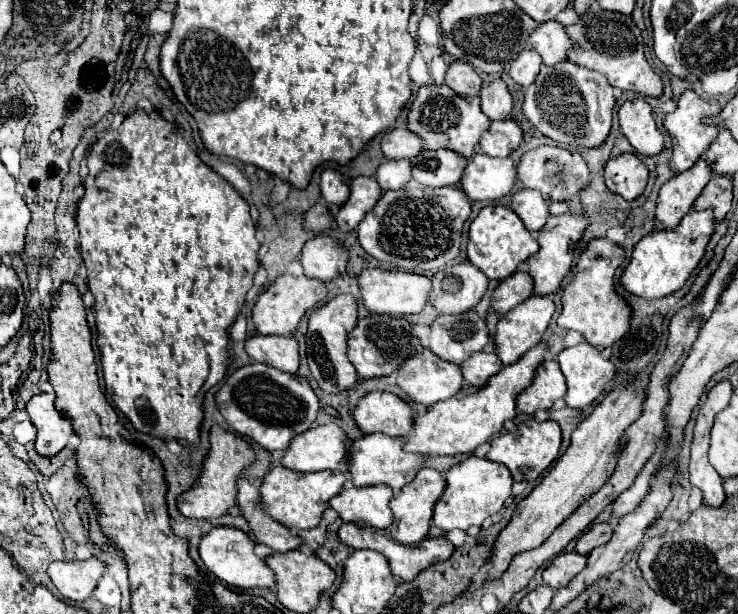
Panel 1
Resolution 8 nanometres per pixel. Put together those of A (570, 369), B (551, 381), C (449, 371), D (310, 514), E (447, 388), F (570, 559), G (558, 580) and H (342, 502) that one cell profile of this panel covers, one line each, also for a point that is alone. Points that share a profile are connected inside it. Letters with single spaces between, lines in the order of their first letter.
A
B
C E
D
F G
H

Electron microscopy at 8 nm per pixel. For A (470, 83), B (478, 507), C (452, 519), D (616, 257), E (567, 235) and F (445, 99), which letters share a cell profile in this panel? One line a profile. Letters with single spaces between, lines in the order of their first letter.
A
B C
D
E
F

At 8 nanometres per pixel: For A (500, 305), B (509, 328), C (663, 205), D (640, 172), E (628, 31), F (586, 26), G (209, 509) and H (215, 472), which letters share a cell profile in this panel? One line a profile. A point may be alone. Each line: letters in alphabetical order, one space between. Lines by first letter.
A
B
C
D
E F
G H

